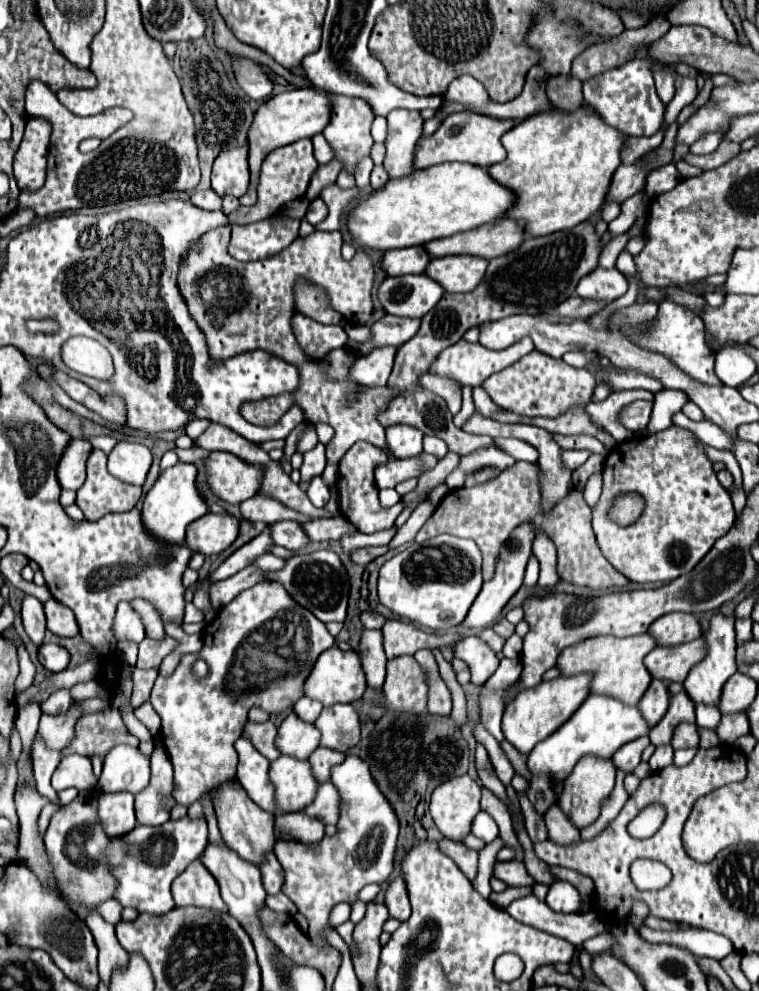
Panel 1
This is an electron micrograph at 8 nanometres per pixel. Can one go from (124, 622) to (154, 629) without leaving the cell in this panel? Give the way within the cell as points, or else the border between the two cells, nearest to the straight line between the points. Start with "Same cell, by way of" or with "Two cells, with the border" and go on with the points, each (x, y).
Two cells, with the border (129, 601), (129, 603), (132, 605), (132, 608), (140, 615), (142, 624), (144, 625), (146, 637)

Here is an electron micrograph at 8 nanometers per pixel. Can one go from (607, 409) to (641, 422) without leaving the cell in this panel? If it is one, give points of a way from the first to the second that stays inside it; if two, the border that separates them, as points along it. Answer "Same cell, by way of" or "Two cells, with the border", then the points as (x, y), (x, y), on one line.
Two cells, with the border (635, 435), (619, 423), (618, 414), (620, 410), (636, 400), (653, 402)

